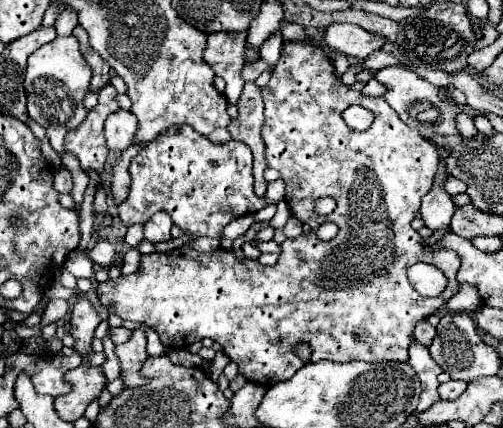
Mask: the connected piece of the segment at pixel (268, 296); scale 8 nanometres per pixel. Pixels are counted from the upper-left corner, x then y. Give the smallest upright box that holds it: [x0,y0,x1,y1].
[98,41,458,387]

